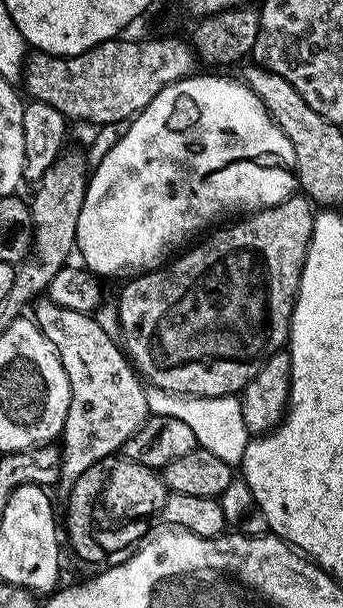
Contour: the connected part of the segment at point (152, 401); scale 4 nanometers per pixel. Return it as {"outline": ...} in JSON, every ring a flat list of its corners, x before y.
{"outline":[[145,386,147,408,152,416,171,416,180,420,195,432,198,447,214,452,234,450,240,452,247,448,251,437,247,424,243,424,243,408,238,395,228,394,218,398,192,398,189,394,172,394,158,386]]}

